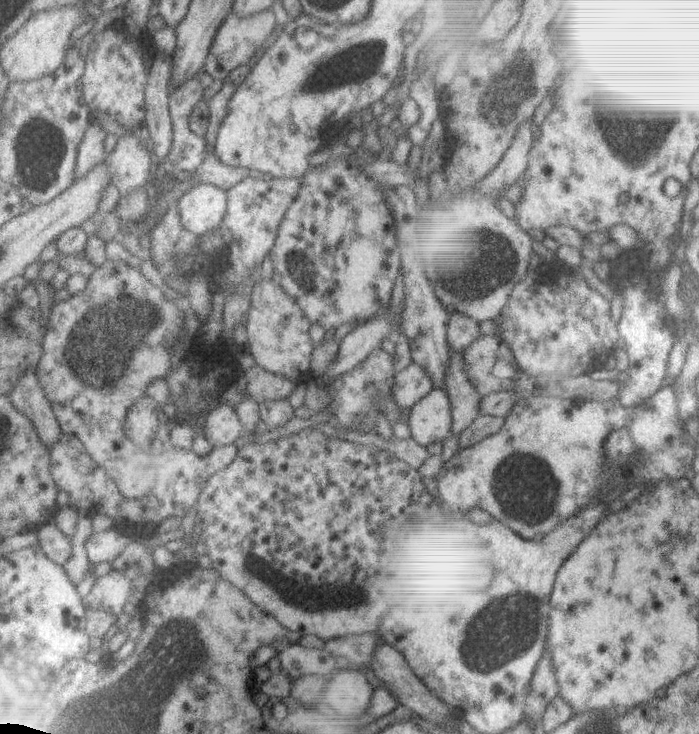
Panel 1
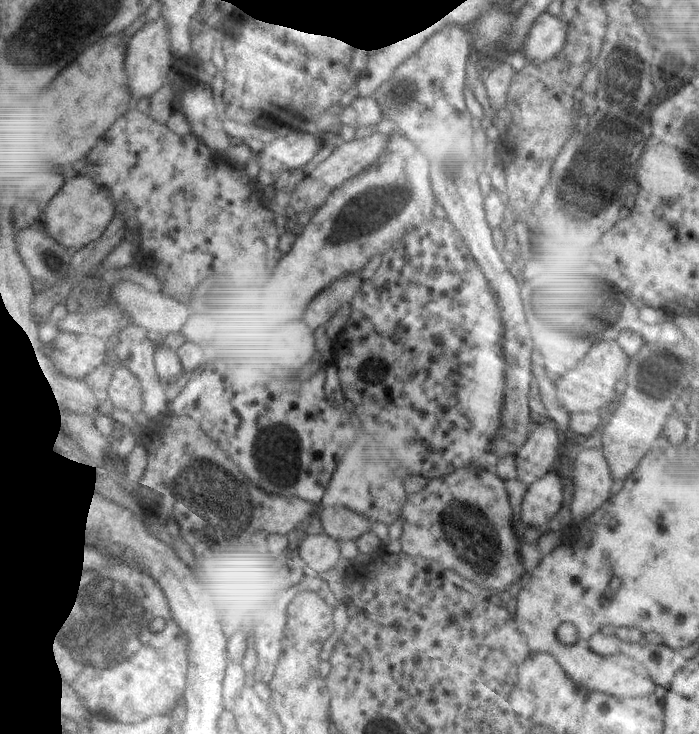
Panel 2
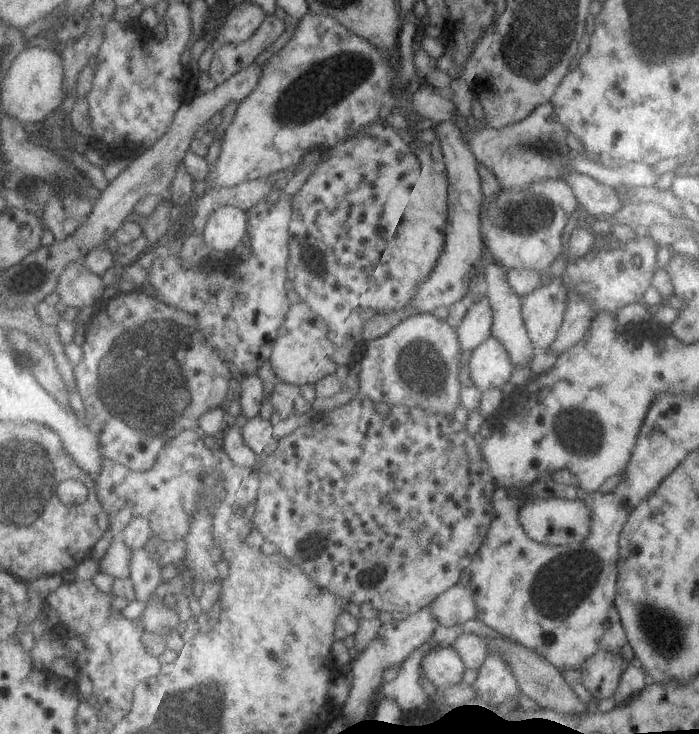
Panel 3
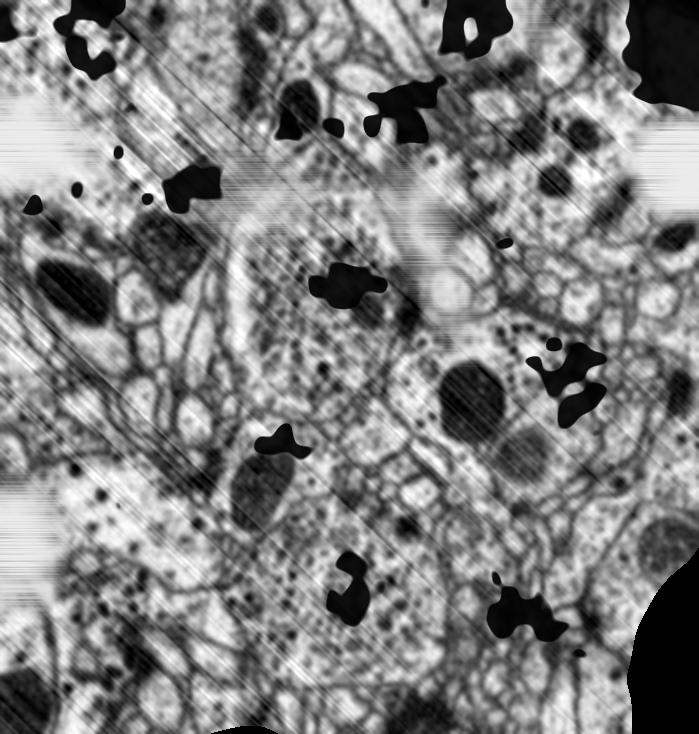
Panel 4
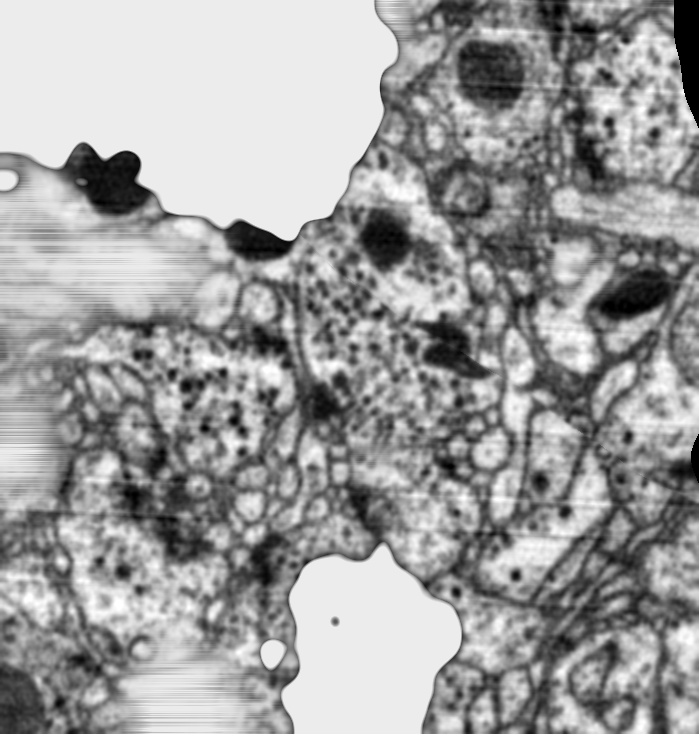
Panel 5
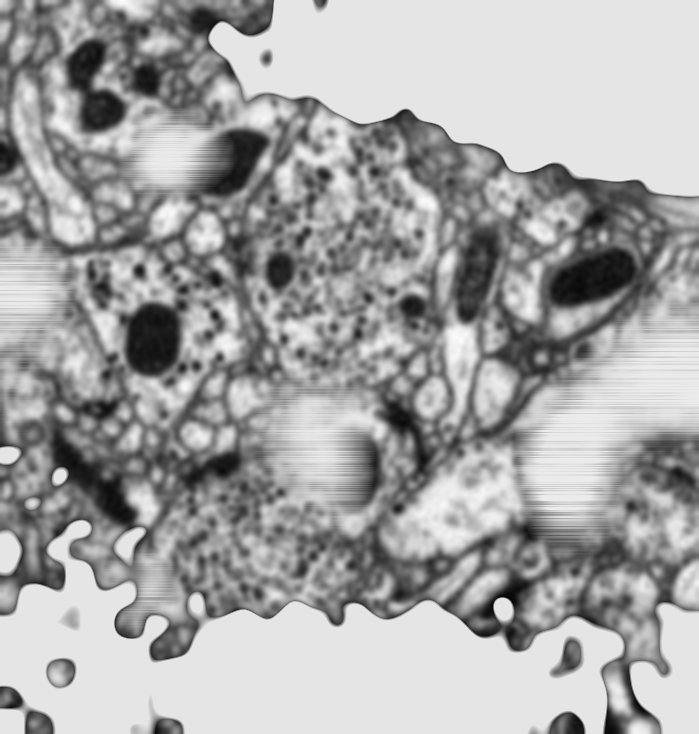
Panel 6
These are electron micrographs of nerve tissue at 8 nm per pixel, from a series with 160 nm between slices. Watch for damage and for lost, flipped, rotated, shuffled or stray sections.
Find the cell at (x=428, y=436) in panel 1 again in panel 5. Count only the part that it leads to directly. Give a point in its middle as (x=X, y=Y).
(x=492, y=451)

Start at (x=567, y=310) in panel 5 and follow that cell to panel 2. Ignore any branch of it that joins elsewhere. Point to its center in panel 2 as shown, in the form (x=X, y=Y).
(x=591, y=386)

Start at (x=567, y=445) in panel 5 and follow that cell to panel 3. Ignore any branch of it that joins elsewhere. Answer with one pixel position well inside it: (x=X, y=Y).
(x=544, y=311)

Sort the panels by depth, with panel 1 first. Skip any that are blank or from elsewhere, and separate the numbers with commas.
1, 3, 2, 4, 6, 5

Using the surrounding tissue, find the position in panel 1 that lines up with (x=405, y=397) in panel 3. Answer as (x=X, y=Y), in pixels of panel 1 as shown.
(x=345, y=434)

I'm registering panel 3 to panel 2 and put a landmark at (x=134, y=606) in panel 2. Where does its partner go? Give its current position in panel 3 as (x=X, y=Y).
(x=33, y=467)

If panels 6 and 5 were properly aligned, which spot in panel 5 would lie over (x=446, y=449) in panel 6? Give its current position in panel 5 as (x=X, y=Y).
(x=503, y=500)

